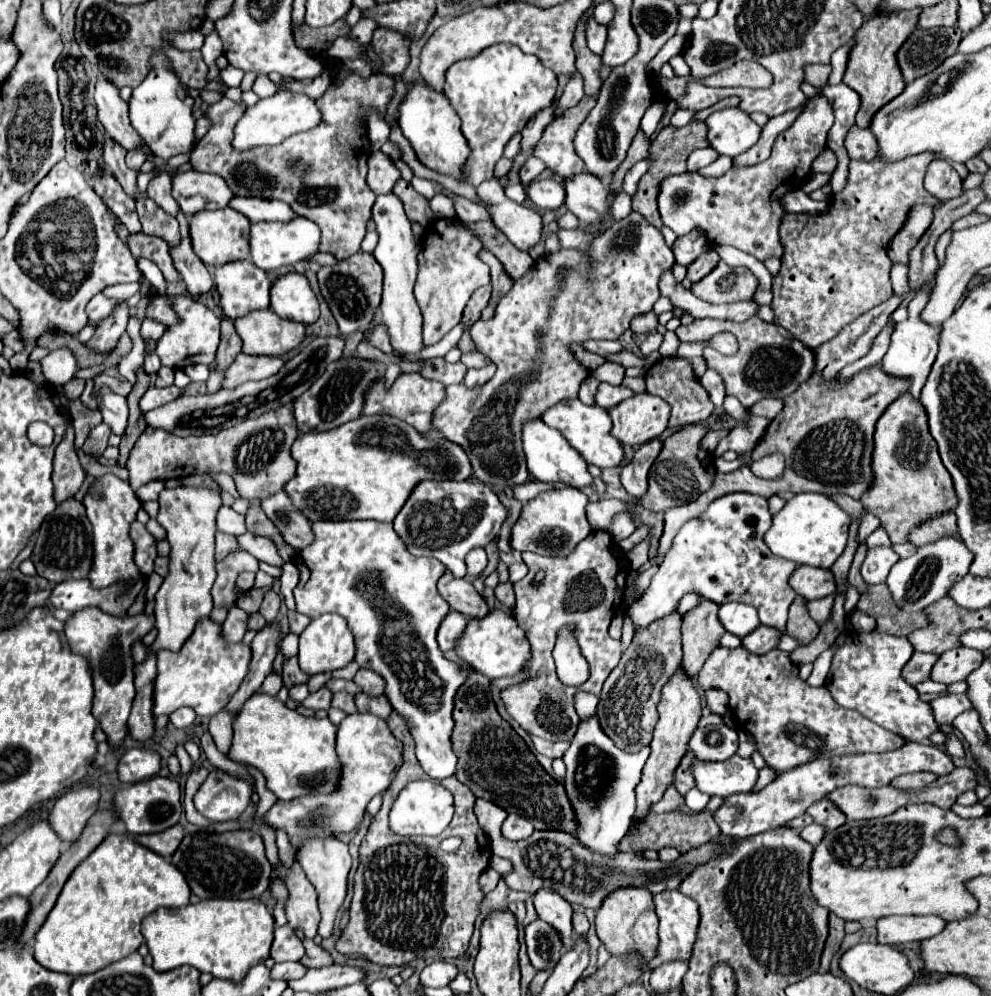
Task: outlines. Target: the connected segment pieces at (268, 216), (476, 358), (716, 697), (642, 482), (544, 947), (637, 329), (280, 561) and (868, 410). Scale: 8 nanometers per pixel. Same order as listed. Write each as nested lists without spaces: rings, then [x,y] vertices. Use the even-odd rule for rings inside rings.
[[[233,197],[229,207],[237,209],[239,213],[243,213],[251,223],[259,223],[259,221],[291,221],[295,219],[295,211],[291,211],[291,207],[287,207],[287,203],[283,201],[273,201],[273,199],[259,199],[259,197]]]
[[[467,353],[461,357],[461,361],[467,365],[467,367],[485,367],[487,361],[491,363],[489,357],[483,357],[481,353]]]
[[[707,689],[705,703],[707,703],[707,709],[715,715],[723,715],[727,711],[727,695],[719,689]]]
[[[653,439],[649,443],[643,443],[635,457],[623,467],[621,471],[621,483],[627,489],[627,493],[633,499],[641,499],[647,493],[647,475],[655,461],[655,457],[661,451],[661,439]]]
[[[535,919],[525,925],[525,943],[531,965],[537,971],[551,973],[563,951],[563,941],[559,939],[559,933],[549,923]]]
[[[649,311],[647,315],[639,315],[635,321],[631,321],[631,327],[629,329],[635,335],[641,335],[641,333],[655,331],[655,327],[657,327],[657,315],[653,311]]]
[[[245,533],[245,535],[239,535],[237,537],[241,547],[245,551],[249,551],[251,555],[255,555],[259,561],[265,561],[269,565],[275,565],[275,567],[283,567],[285,565],[285,559],[279,555],[279,549],[275,547],[275,543],[267,537],[259,537],[259,535],[253,535],[253,533]]]
[[[873,365],[869,369],[859,371],[845,383],[839,383],[833,387],[835,381],[837,377],[827,379],[827,383],[819,383],[819,379],[805,381],[793,395],[783,399],[785,403],[783,411],[775,417],[775,421],[769,423],[765,435],[755,445],[753,457],[763,457],[771,453],[783,453],[787,457],[785,475],[781,479],[767,480],[755,477],[749,467],[741,467],[733,473],[717,473],[713,487],[707,493],[699,495],[697,501],[665,511],[665,527],[659,537],[657,557],[649,559],[639,569],[629,573],[625,599],[635,595],[637,577],[645,569],[661,563],[661,559],[671,547],[673,537],[683,527],[683,523],[687,523],[687,519],[693,519],[695,515],[701,515],[707,503],[711,503],[711,499],[717,499],[719,495],[729,495],[731,491],[755,493],[767,499],[783,491],[793,491],[793,493],[811,491],[811,493],[823,493],[823,495],[845,493],[853,499],[859,499],[859,495],[863,495],[863,491],[873,481],[871,453],[873,453],[875,423],[879,415],[883,415],[887,405],[891,405],[899,395],[907,391],[907,379],[891,379],[891,375],[887,375],[881,365]]]

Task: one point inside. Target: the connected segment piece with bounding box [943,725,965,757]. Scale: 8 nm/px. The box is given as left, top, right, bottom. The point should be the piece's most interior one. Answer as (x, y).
(954, 748)

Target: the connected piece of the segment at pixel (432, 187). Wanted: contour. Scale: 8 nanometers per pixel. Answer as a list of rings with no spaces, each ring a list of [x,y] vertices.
[[[413,177],[413,179],[411,179],[411,187],[413,187],[417,193],[421,193],[423,197],[427,197],[428,200],[430,200],[433,195],[437,195],[437,193],[443,193],[443,185],[441,185],[441,183],[433,183],[433,181],[421,179],[421,177]]]

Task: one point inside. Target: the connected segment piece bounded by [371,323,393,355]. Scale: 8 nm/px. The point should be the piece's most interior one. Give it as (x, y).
(378, 338)

